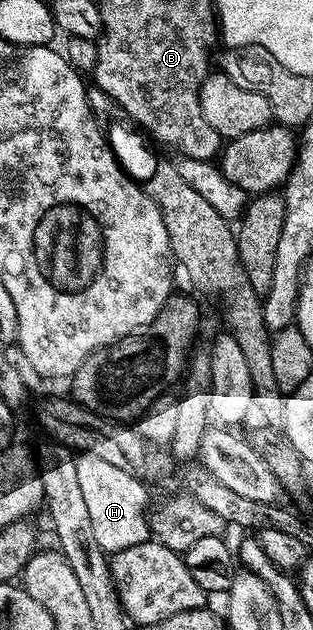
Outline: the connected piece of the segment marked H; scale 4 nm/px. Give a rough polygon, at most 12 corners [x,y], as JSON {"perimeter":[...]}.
{"perimeter":[[79,452],[92,535],[113,555],[151,540],[148,489]]}

